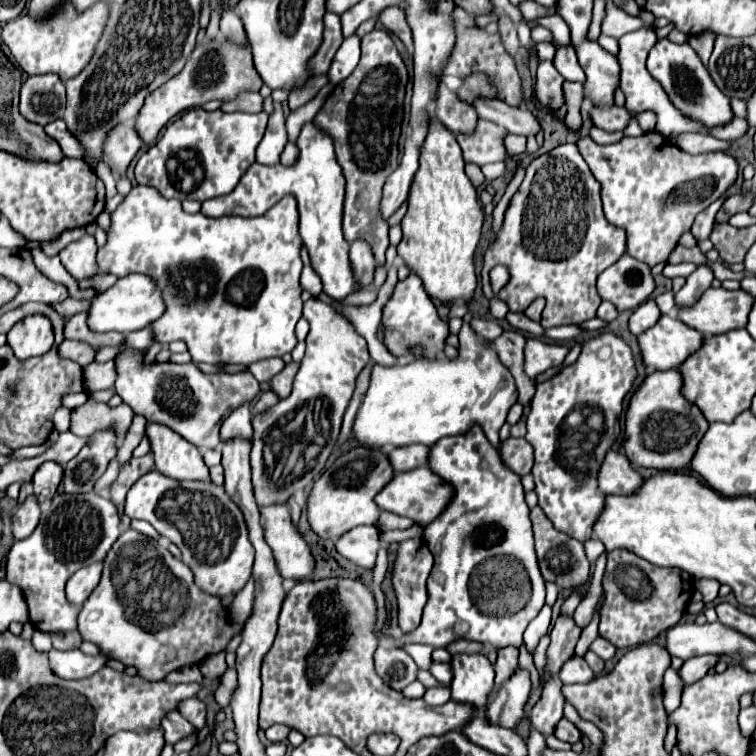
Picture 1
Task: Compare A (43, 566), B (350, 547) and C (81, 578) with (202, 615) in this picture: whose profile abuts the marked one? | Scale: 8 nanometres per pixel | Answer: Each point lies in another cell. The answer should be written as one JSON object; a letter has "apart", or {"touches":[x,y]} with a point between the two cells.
{"A":{"touches":[113,544]},"B":"apart","C":{"touches":[97,584]}}

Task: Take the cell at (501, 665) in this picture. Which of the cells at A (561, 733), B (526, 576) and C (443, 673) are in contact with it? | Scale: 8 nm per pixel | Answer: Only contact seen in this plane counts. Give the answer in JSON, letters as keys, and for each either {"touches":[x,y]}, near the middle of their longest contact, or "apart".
{"A":"apart","B":{"touches":[509,645]},"C":"apart"}

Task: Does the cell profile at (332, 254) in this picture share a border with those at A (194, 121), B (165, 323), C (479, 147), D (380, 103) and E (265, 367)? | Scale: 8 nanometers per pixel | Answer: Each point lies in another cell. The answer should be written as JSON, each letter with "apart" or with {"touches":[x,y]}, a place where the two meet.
{"A":{"touches":[233,188]},"B":{"touches":[264,212]},"C":"apart","D":{"touches":[343,175]},"E":"apart"}

